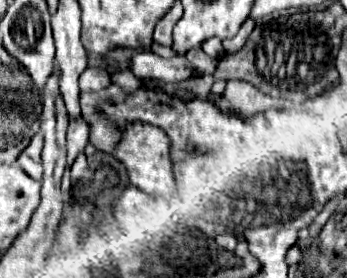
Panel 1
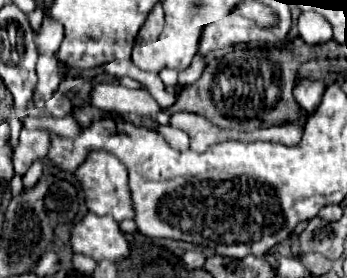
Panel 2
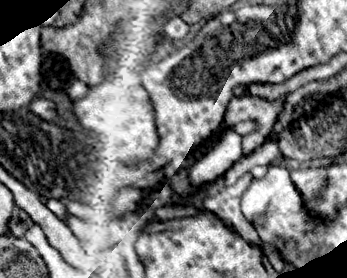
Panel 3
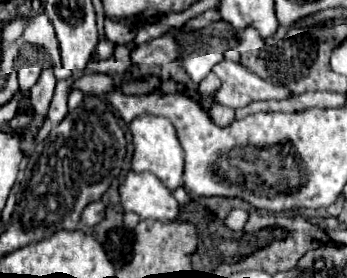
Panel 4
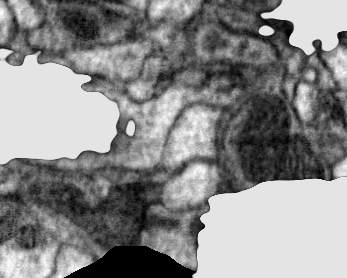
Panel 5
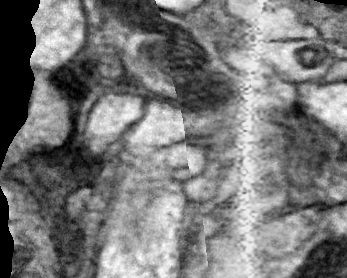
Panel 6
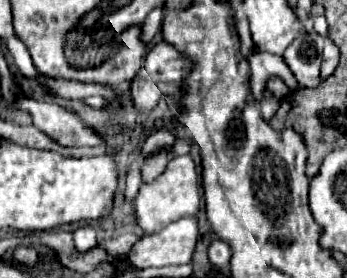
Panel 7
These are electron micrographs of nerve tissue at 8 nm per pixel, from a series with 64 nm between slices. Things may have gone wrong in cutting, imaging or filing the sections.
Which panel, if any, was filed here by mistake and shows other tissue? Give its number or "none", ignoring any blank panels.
none

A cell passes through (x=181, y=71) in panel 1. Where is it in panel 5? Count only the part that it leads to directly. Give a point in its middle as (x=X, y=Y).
(x=161, y=35)

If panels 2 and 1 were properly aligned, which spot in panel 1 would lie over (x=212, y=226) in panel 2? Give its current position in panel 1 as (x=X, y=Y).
(x=245, y=206)

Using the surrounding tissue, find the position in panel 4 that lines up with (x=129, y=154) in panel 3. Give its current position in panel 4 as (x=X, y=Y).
(x=135, y=123)

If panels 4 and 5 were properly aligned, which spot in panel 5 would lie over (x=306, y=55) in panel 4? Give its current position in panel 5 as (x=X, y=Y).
(x=69, y=16)

